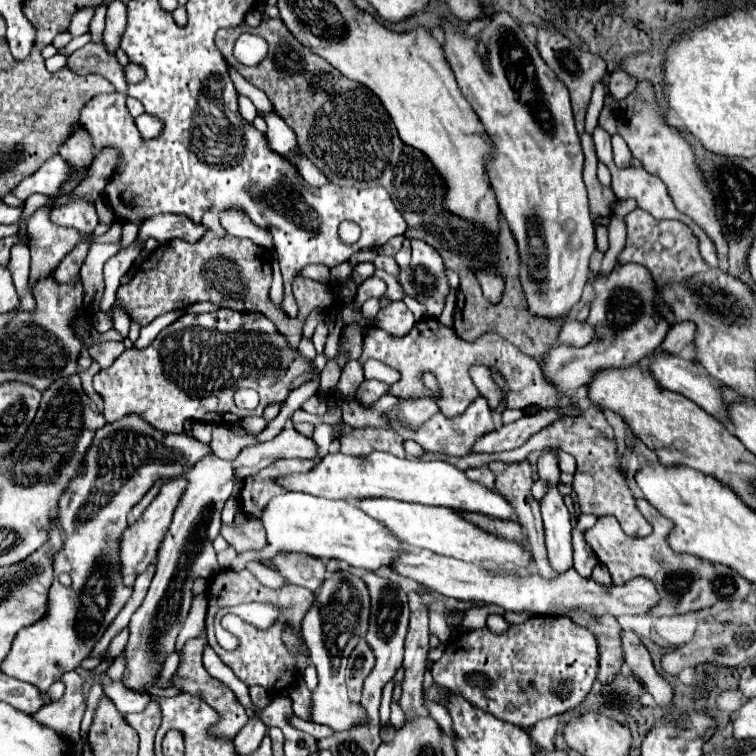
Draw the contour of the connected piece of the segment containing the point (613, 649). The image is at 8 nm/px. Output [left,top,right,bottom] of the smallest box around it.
[572,614,624,684]

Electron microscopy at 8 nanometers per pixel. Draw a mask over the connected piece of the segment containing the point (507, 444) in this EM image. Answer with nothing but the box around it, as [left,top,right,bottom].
[472,410,562,454]

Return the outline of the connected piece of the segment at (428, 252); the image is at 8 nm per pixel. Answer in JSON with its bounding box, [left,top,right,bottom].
[398,240,450,318]

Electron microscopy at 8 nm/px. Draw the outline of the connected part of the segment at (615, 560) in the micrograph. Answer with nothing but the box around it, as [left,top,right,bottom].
[586,498,752,618]

